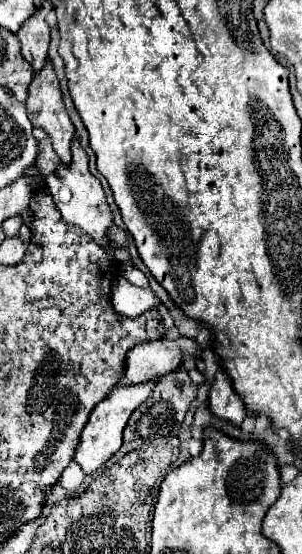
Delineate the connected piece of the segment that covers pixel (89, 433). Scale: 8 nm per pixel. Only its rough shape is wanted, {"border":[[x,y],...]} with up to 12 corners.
{"border":[[155,383],[115,387],[89,415],[73,461],[95,473],[121,447]]}

